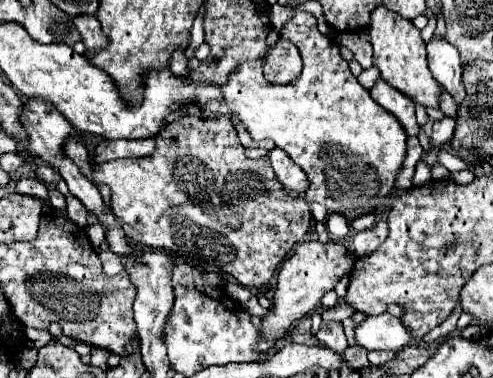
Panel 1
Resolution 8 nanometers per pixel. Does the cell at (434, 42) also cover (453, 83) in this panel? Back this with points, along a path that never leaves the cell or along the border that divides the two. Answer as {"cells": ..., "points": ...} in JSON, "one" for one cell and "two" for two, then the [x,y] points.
{"cells":"one","points":[[438,64]]}

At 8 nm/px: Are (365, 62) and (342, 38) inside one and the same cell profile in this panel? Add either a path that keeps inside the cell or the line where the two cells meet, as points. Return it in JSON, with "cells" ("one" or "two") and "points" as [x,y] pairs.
{"cells":"one","points":[[360,56]]}

